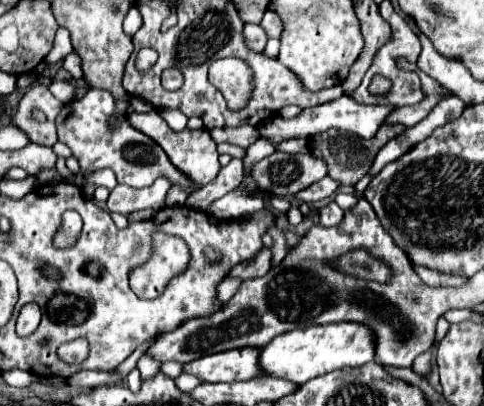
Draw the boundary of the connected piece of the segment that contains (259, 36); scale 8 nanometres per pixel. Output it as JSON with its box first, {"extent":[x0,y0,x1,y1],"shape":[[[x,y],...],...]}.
{"extent":[244,23,268,51],"shape":[[[246,23],[244,37],[246,37],[246,43],[250,43],[250,47],[254,47],[254,51],[262,51],[268,41],[268,35],[264,33],[264,29],[260,25],[252,25],[252,23]]]}

